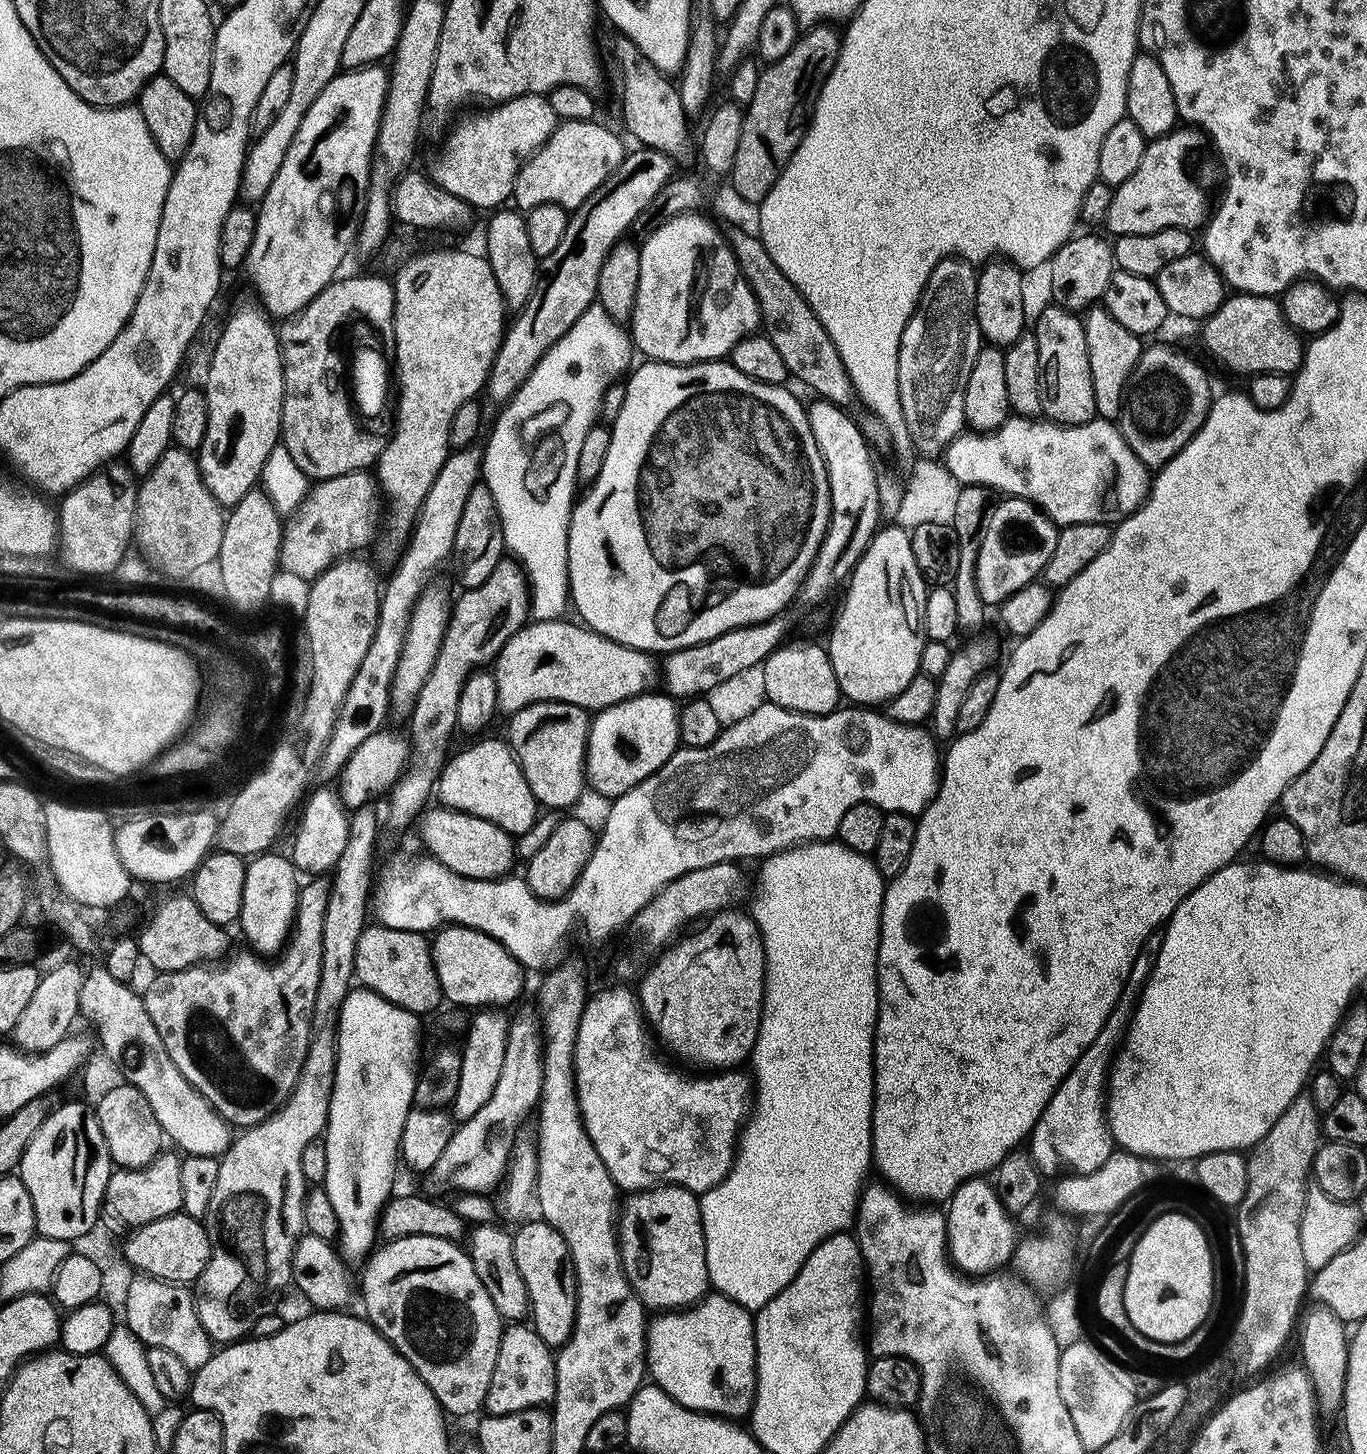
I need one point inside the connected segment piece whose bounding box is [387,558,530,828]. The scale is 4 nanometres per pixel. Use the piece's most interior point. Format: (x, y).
(486, 617)

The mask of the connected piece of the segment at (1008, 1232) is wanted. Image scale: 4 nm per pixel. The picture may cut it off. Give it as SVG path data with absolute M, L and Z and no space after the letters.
M988 1178L968 1180L947 1201L948 1254L961 1272L983 1278L996 1273L1013 1263L1018 1235L1014 1216L1004 1208L995 1183Z

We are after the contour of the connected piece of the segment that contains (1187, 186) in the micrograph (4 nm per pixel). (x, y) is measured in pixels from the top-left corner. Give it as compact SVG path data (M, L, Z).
M1177 126L1164 136L1153 137L1145 145L1138 169L1113 191L1104 219L1110 234L1141 236L1166 228L1183 228L1191 232L1199 229L1206 220L1204 208L1208 198L1201 178L1188 163L1188 154L1203 144L1206 144L1205 133L1196 126Z

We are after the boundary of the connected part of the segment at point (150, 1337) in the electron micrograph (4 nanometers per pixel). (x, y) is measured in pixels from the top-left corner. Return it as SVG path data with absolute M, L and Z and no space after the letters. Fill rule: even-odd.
M143 1274L133 1277L126 1307L124 1324L145 1347L169 1350L182 1359L190 1370L201 1368L209 1361L214 1344L202 1329L196 1312L195 1297L185 1285L168 1284Z

